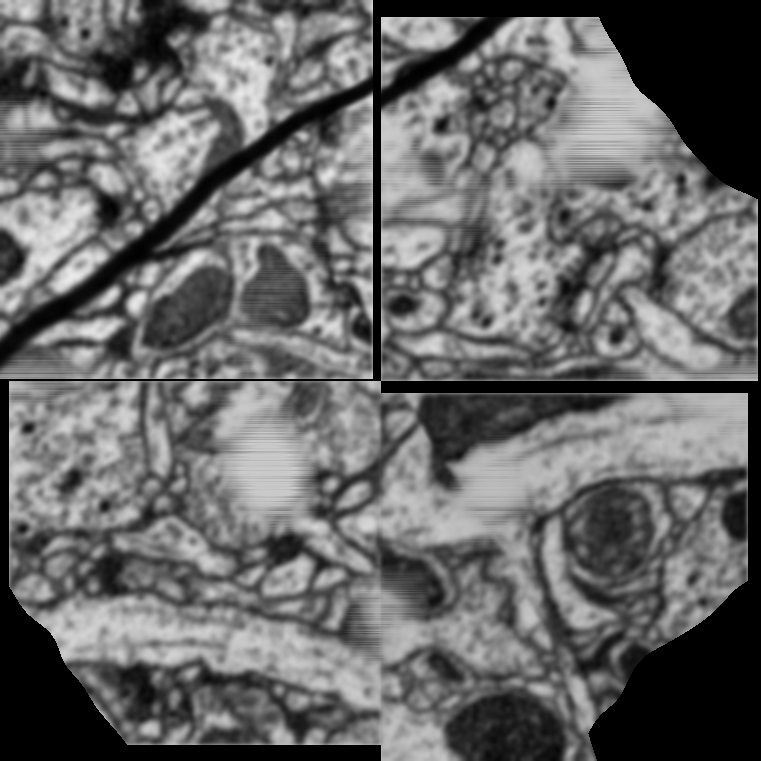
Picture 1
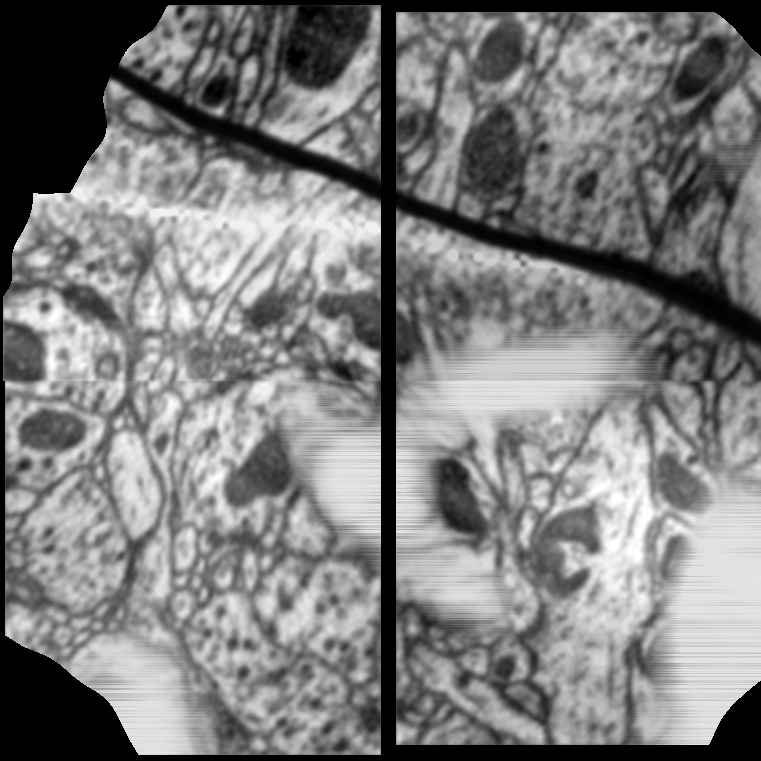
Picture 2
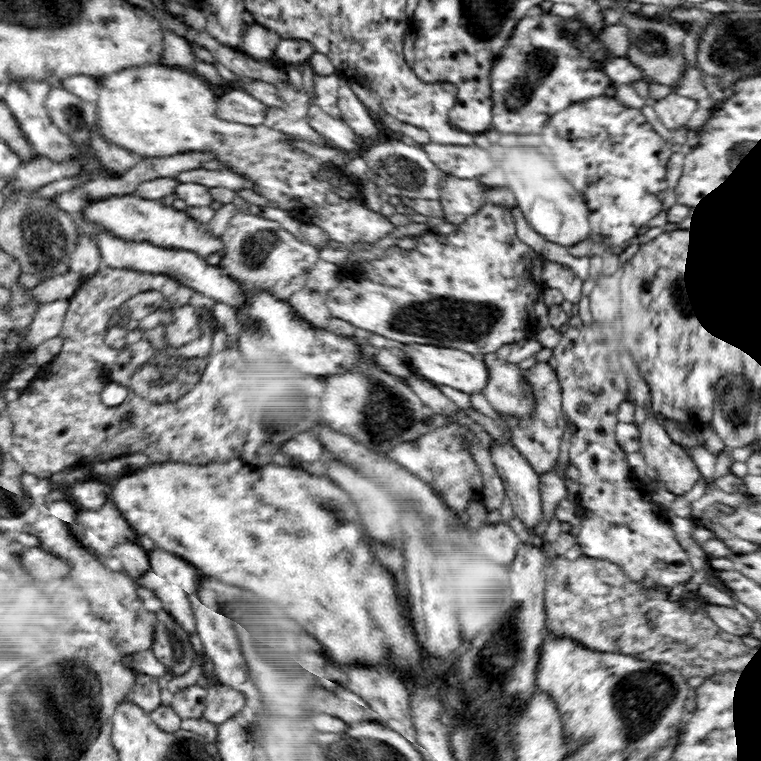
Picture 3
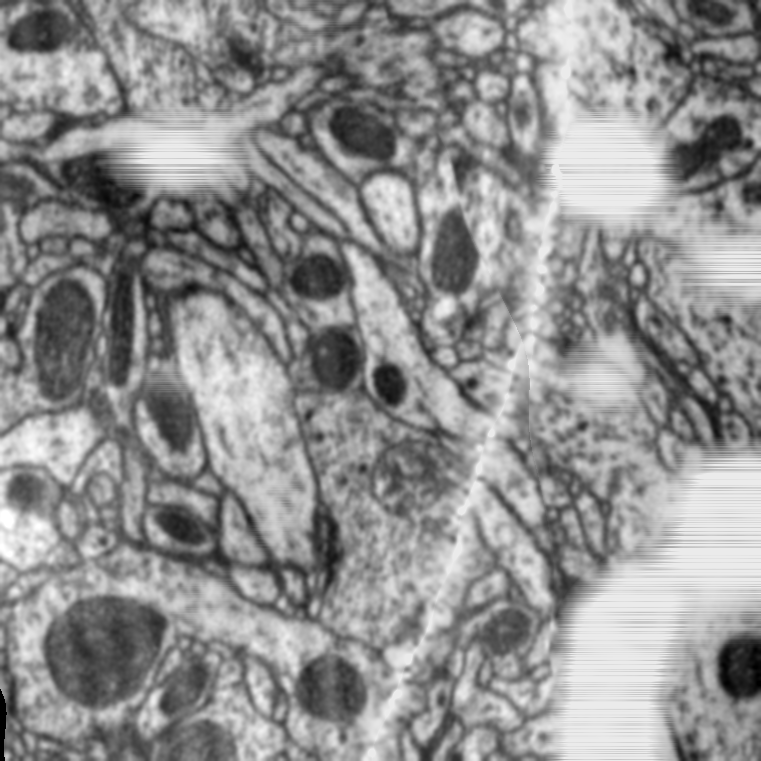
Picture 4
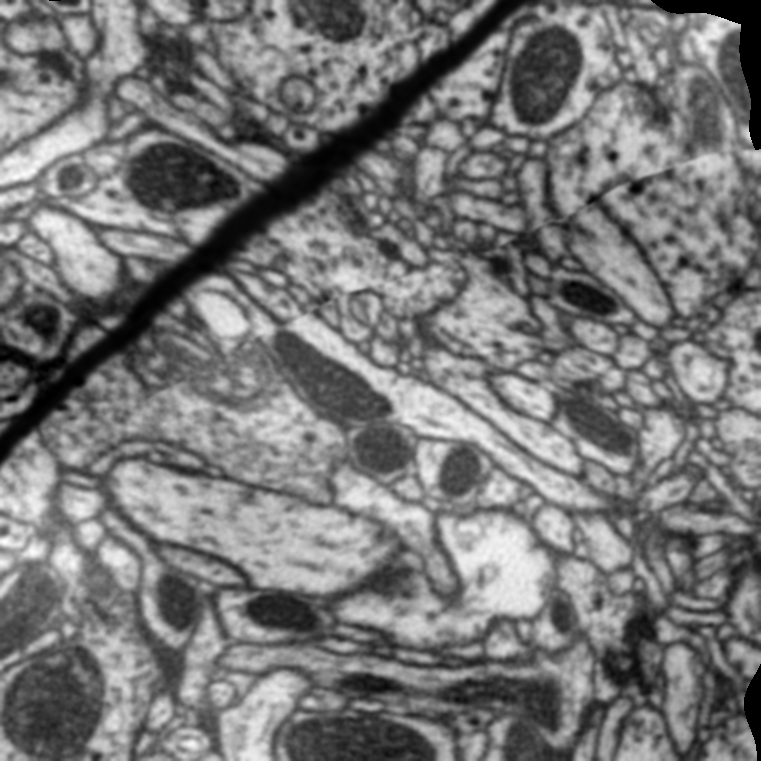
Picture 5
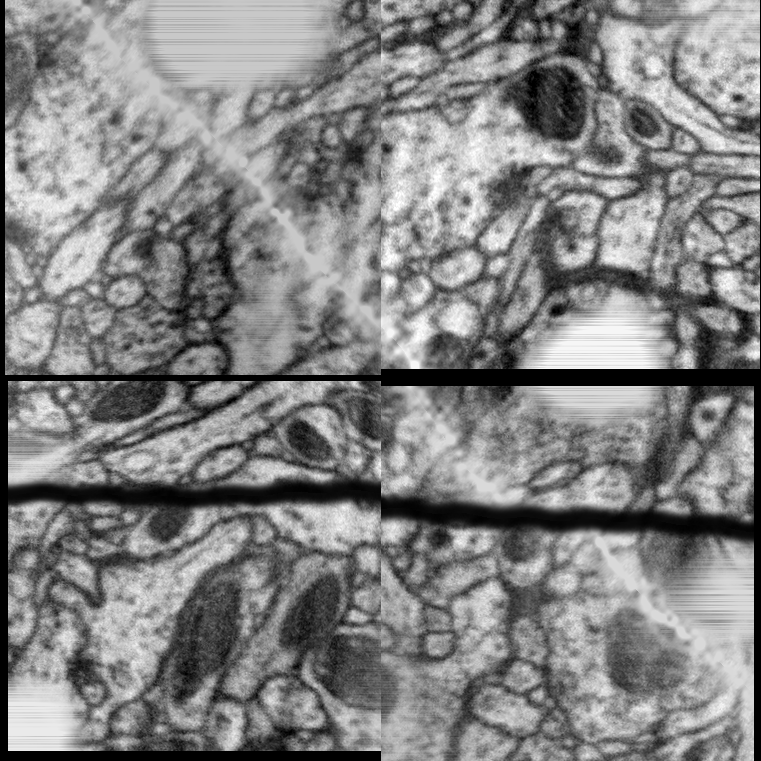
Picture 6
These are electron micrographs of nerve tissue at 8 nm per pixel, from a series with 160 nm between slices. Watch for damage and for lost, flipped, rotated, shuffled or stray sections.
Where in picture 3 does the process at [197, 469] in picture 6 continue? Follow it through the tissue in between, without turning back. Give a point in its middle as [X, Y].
[502, 545]

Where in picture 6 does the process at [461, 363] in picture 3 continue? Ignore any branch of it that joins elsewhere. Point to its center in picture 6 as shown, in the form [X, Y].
[195, 367]

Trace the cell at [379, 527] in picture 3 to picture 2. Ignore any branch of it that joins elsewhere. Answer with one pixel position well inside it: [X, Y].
[529, 519]

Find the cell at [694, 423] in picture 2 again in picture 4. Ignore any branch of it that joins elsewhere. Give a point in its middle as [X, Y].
[206, 507]

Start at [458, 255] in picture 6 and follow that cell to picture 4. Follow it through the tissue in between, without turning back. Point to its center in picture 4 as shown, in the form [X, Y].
[553, 493]

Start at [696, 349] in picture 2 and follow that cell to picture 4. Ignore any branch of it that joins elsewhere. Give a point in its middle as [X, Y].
[239, 544]

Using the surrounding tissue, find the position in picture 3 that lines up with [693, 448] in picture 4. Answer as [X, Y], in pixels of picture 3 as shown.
[263, 87]

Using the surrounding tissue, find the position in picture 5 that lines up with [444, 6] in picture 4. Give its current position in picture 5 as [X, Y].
[723, 384]

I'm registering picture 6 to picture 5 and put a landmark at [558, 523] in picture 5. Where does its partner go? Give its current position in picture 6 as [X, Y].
[201, 474]

